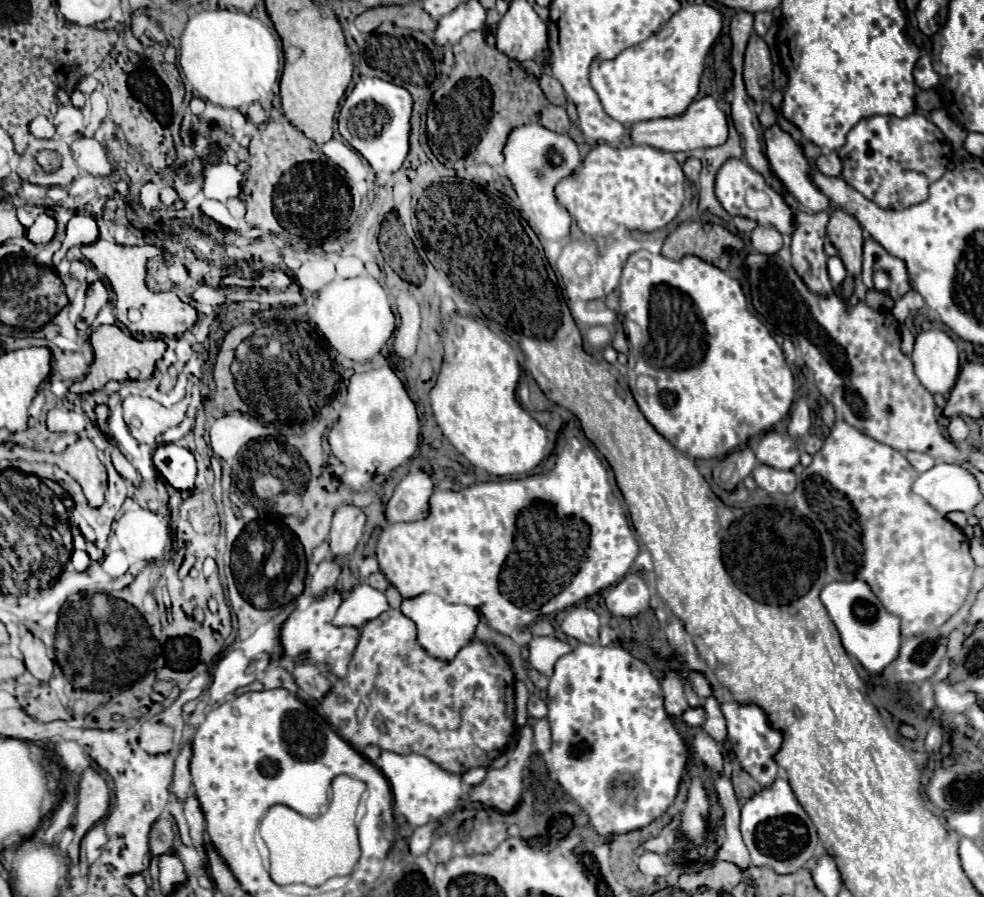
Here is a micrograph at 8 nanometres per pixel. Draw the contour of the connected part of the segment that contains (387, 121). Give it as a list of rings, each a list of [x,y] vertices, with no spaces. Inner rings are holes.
[[[363,78],[353,86],[341,106],[337,120],[339,134],[371,164],[375,172],[395,172],[401,168],[409,152],[411,106],[411,94],[405,88],[379,78]]]

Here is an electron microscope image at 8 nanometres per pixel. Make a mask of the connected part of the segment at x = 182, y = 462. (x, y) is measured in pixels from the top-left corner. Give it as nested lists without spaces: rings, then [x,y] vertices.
[[[161,446],[157,448],[157,452],[153,452],[151,456],[157,472],[161,474],[161,478],[173,486],[175,490],[193,490],[195,486],[195,474],[197,474],[197,462],[195,456],[191,454],[191,450],[181,448],[181,446]]]

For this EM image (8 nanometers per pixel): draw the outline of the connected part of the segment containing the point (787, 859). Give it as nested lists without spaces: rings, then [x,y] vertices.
[[[777,778],[769,788],[761,788],[741,806],[739,824],[743,842],[749,850],[753,866],[769,866],[777,874],[791,874],[807,866],[817,854],[817,832],[807,812],[797,802],[787,780]]]

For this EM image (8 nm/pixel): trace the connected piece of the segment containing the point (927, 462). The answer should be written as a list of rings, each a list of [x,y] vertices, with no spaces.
[[[907,452],[905,458],[915,466],[917,472],[925,472],[925,470],[929,470],[929,468],[935,466],[935,460],[931,456],[923,454],[923,452]]]

